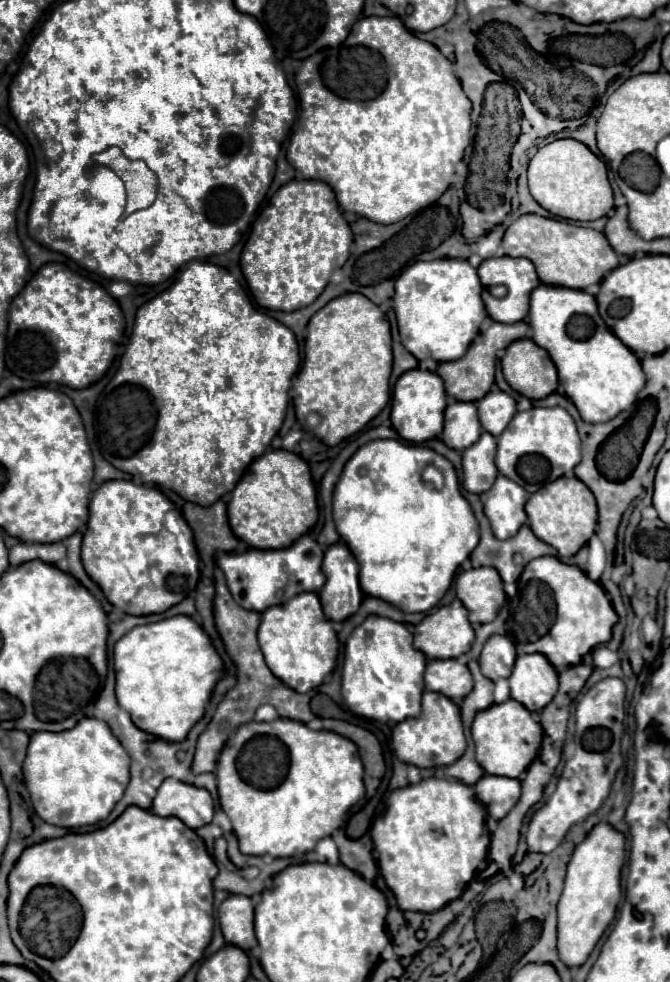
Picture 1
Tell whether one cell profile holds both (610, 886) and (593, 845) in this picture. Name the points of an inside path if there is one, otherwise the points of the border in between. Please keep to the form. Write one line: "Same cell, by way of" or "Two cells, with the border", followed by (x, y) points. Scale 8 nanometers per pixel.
Same cell, by way of (593, 866)

